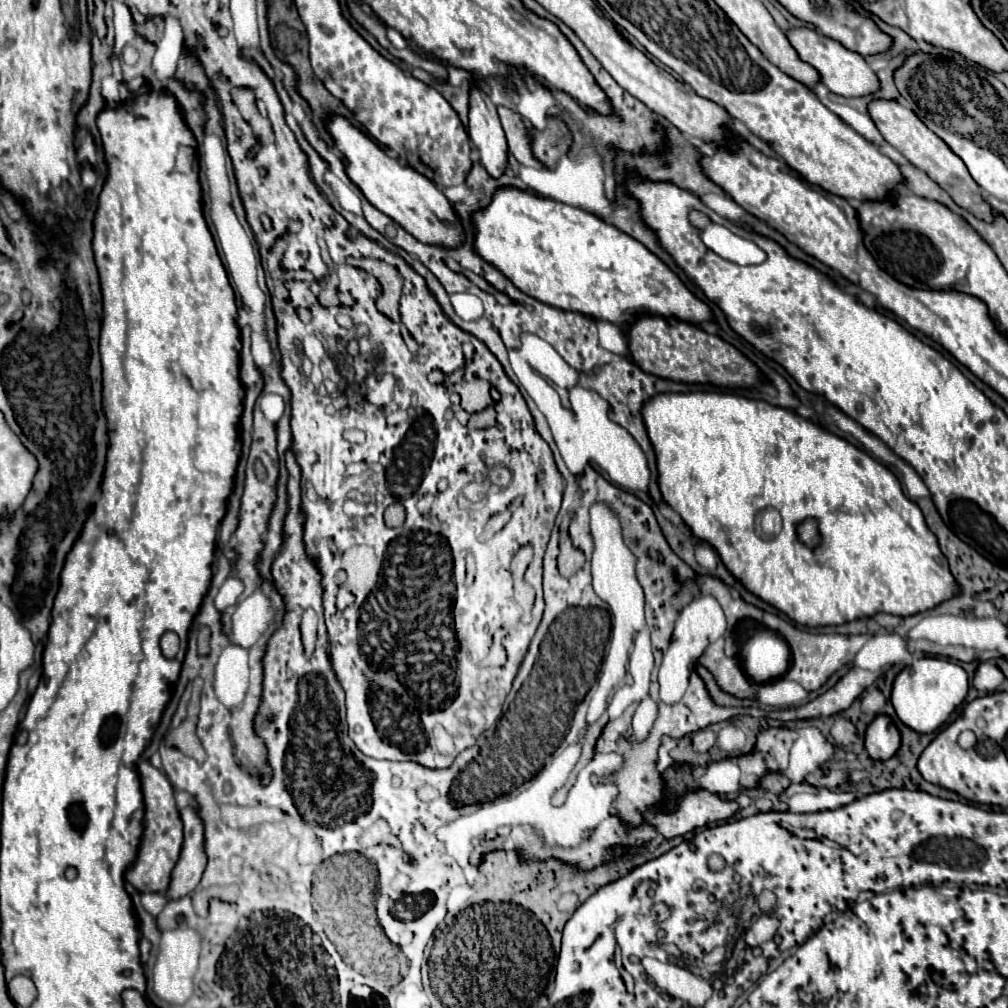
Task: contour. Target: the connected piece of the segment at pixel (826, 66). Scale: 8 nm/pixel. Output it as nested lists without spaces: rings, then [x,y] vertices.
[[[791,27],[787,31],[787,39],[791,41],[791,45],[797,49],[799,57],[807,63],[811,63],[819,75],[821,75],[821,83],[843,97],[863,97],[863,95],[873,95],[875,91],[881,89],[879,77],[871,71],[871,67],[867,65],[867,61],[863,57],[859,57],[859,53],[851,53],[847,49],[843,49],[843,45],[839,45],[837,41],[831,41],[829,37],[823,37],[821,33],[817,33],[815,29],[795,29]]]

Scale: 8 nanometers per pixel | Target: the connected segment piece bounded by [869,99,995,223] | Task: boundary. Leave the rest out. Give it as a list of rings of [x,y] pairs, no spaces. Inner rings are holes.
[[[875,99],[871,101],[869,105],[869,115],[871,119],[875,121],[877,129],[881,131],[881,135],[885,137],[885,141],[889,145],[893,145],[899,153],[903,153],[917,169],[925,171],[935,183],[939,183],[947,193],[949,197],[959,205],[963,207],[965,211],[969,211],[971,215],[975,217],[981,217],[983,221],[991,223],[995,219],[995,213],[993,213],[993,207],[991,203],[987,201],[987,197],[981,195],[979,191],[979,185],[973,181],[973,177],[969,175],[965,163],[947,147],[947,143],[937,137],[911,109],[899,105],[897,101],[883,101],[883,99]]]

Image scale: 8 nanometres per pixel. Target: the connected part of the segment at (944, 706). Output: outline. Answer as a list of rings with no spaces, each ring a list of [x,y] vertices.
[[[921,657],[897,675],[891,691],[891,703],[897,711],[897,717],[907,727],[915,729],[917,733],[933,733],[947,721],[955,707],[963,703],[967,689],[969,681],[963,667],[939,657]]]

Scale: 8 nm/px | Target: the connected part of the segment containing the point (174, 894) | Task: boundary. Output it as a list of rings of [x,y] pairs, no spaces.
[[[193,803],[181,809],[181,819],[183,819],[185,841],[183,841],[181,857],[173,869],[173,877],[169,885],[171,899],[179,899],[191,893],[201,881],[203,871],[207,867],[205,835],[203,835],[205,825],[203,825],[203,819],[197,815],[197,809]]]

